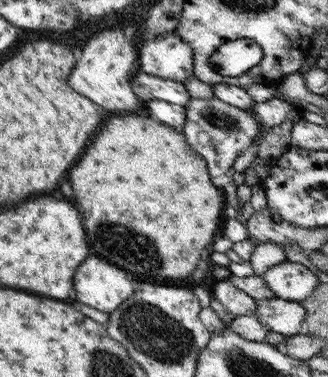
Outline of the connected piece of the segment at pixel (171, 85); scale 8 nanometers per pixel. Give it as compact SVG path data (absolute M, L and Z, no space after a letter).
M137 71L134 75L139 86L147 89L153 98L168 102L181 107L185 107L189 102L190 96L184 87L184 83L169 79L162 79L155 75L147 74L143 71Z

